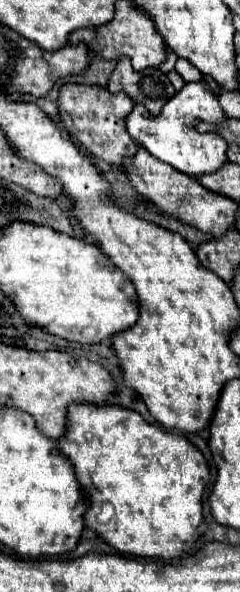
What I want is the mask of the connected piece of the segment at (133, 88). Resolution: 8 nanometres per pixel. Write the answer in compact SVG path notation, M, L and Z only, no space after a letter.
M122 58L118 62L106 88L110 92L128 94L136 104L146 106L146 110L154 116L158 116L162 106L176 94L164 72L160 72L158 68L146 68L144 72L136 72L130 58Z

